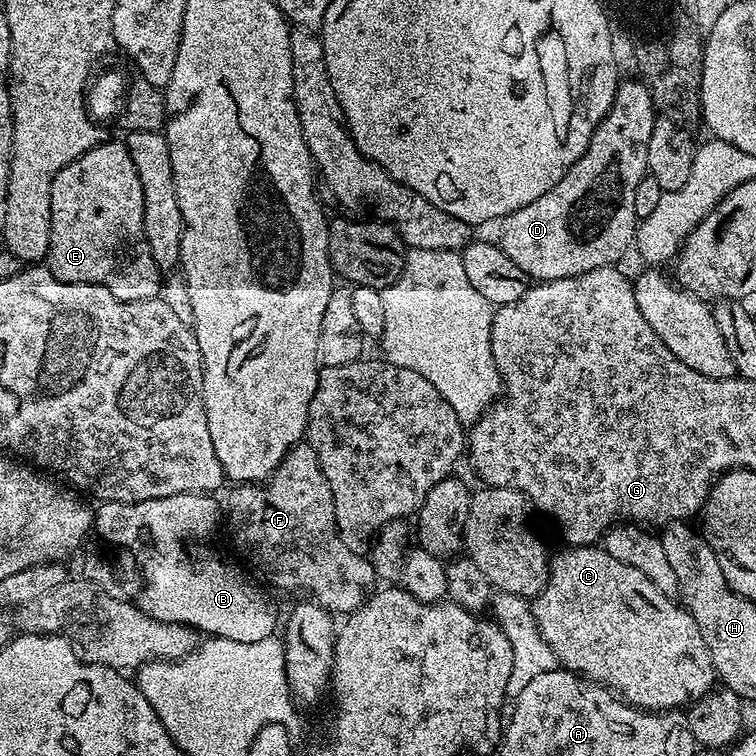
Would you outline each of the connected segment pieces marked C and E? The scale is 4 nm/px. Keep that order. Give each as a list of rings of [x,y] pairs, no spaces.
[[[568,546],[565,549],[565,552],[560,552],[557,556],[555,553],[551,557],[548,580],[545,582],[542,591],[531,601],[530,607],[532,609],[532,617],[542,634],[542,638],[550,646],[550,650],[554,650],[557,661],[567,671],[575,672],[577,676],[585,680],[593,680],[596,684],[600,684],[604,688],[615,692],[624,703],[645,712],[680,710],[695,701],[701,700],[704,695],[713,691],[714,685],[718,680],[716,667],[710,658],[710,650],[706,646],[706,638],[702,638],[702,630],[698,630],[698,622],[694,622],[692,613],[688,611],[687,607],[681,606],[679,603],[676,605],[677,601],[673,597],[661,594],[654,586],[654,582],[650,582],[650,578],[646,578],[646,574],[642,574],[642,570],[618,562],[618,558],[614,558],[610,553],[605,552],[603,547]]]
[[[97,143],[95,148],[82,153],[74,162],[70,162],[57,174],[50,190],[50,242],[46,266],[52,271],[52,276],[62,282],[78,282],[79,284],[101,284],[110,290],[119,300],[151,300],[159,297],[162,292],[162,269],[154,262],[150,254],[148,239],[144,233],[144,199],[142,198],[142,182],[138,182],[138,170],[134,170],[134,162],[130,158],[127,147],[120,144]]]

